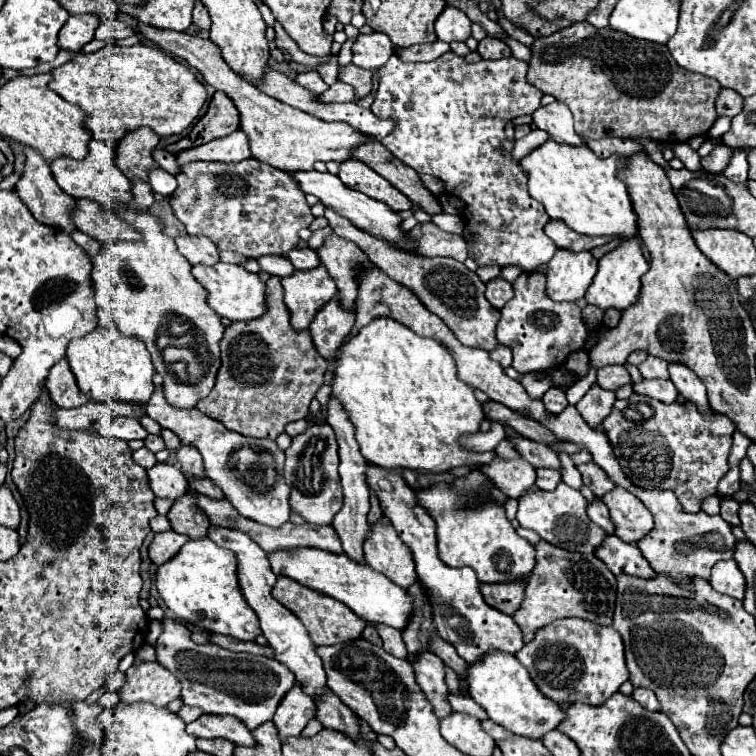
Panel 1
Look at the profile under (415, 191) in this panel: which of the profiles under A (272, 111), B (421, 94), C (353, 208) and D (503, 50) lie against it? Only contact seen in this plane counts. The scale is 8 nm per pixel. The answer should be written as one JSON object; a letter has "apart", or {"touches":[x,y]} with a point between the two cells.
{"A":{"touches":[360,146]},"B":{"touches":[399,159]},"C":"apart","D":"apart"}

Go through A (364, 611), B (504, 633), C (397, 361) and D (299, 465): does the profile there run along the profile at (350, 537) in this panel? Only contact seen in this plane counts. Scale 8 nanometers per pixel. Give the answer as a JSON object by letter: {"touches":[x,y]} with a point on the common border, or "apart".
{"A":{"touches":[352,558]},"B":{"touches":[366,478]},"C":{"touches":[350,425]},"D":{"touches":[338,471]}}

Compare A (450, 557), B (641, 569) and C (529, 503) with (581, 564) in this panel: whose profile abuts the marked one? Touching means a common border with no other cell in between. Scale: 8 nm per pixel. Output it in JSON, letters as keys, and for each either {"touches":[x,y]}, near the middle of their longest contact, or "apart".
{"A":{"touches":[535,562]},"B":{"touches":[605,564]},"C":{"touches":[565,548]}}

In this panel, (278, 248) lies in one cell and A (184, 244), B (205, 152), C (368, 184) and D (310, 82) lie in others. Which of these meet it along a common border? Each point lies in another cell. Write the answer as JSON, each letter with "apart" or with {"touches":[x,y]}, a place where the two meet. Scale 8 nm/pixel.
{"A":{"touches":[206,237]},"B":{"touches":[216,160]},"C":"apart","D":"apart"}

